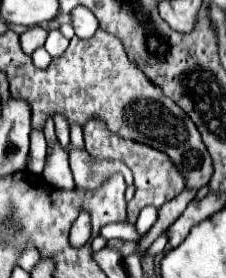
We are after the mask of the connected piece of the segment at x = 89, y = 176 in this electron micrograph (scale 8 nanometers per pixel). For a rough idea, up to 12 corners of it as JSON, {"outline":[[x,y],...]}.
{"outline":[[69,144],[69,162],[79,188],[95,188],[121,172],[131,170],[121,160],[93,158]]}

